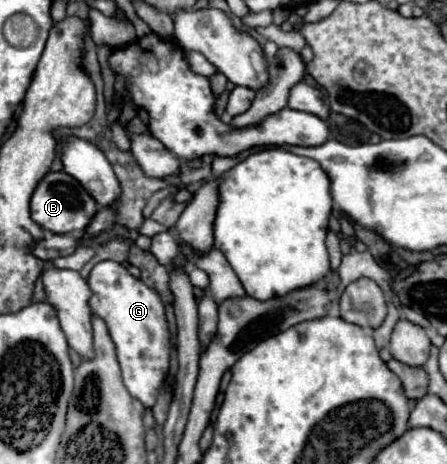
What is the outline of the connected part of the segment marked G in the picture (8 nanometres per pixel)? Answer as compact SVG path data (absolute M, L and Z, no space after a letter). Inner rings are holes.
M111 260L99 262L91 270L87 284L93 292L89 298L89 306L97 316L105 320L109 336L115 344L125 388L145 408L153 408L157 402L157 394L167 378L173 350L161 296L153 288L145 286L139 278L133 278L125 266Z

